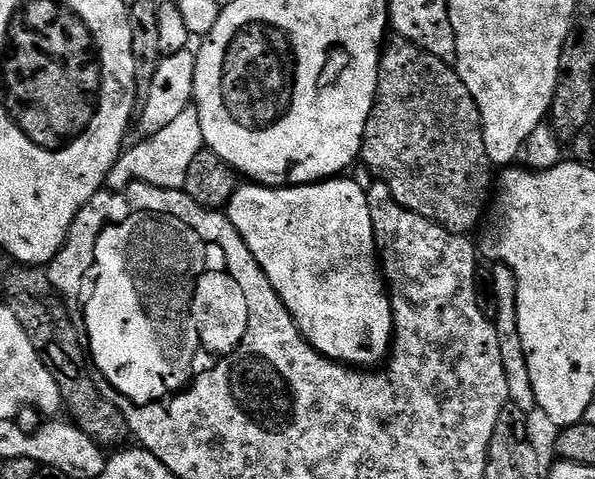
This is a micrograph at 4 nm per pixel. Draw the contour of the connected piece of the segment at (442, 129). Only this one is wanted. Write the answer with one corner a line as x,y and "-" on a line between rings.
396,38
394,42
388,42
379,57
377,93
365,125
361,163
370,169
378,182
389,185
402,207
455,235
467,235
480,226
493,191
493,164
489,161
489,153
485,153
477,101
473,101
473,93
465,89
465,81
461,81
452,64
422,51
408,39

